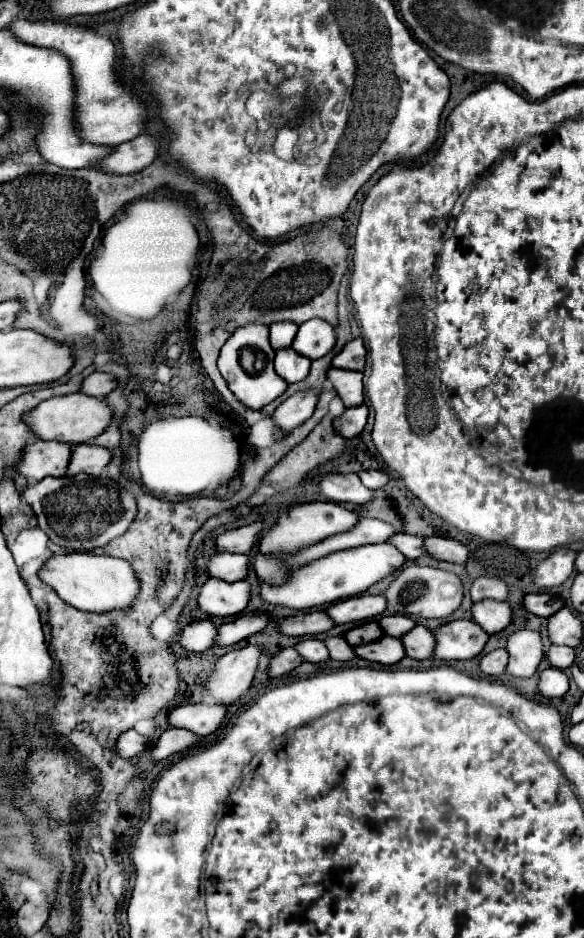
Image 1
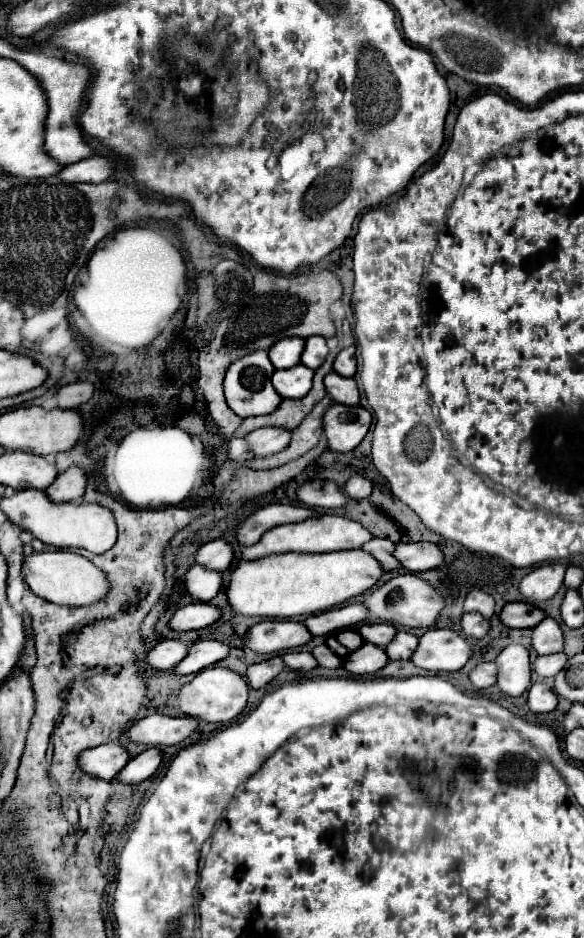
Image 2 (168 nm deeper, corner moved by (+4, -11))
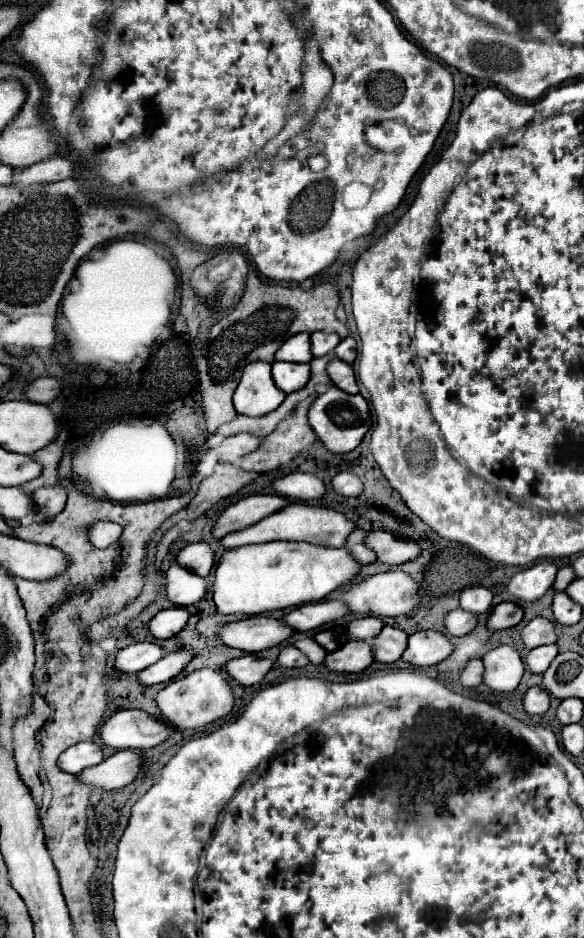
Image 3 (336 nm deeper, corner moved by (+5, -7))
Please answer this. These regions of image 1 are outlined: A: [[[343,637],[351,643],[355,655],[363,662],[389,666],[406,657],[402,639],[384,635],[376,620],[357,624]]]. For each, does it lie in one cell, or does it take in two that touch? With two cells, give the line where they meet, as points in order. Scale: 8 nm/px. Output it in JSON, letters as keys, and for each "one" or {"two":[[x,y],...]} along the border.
{"A":{"two":[[384,636],[375,641],[354,647]]}}

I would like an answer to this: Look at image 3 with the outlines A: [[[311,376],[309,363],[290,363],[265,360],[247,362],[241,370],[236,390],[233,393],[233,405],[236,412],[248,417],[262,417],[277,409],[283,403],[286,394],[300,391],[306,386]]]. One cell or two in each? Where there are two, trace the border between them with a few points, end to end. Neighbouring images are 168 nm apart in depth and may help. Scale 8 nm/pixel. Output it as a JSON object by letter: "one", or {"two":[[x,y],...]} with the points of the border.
{"A":{"two":[[271,364],[270,374],[273,382],[287,393]]}}

